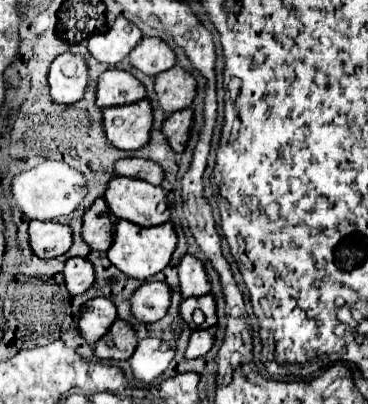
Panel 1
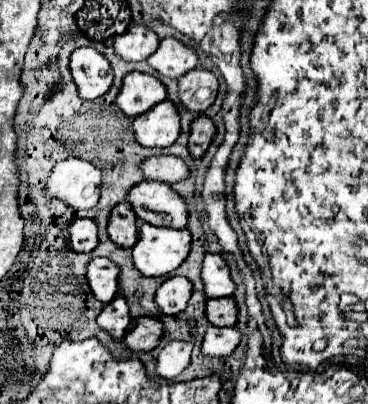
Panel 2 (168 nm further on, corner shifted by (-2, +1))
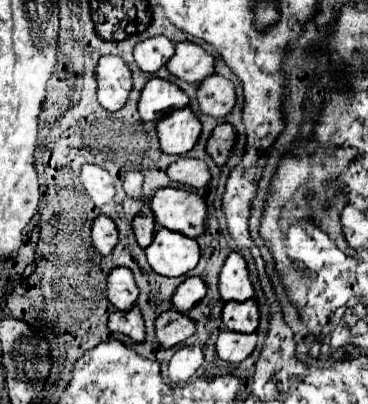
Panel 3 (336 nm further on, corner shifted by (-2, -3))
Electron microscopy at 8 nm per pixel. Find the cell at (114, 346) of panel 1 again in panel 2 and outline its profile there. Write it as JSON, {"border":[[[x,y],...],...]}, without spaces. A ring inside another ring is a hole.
{"border":[[[137,317],[131,319],[127,327],[127,335],[123,337],[123,345],[129,351],[151,351],[157,347],[159,337],[163,333],[163,327],[153,317]]]}

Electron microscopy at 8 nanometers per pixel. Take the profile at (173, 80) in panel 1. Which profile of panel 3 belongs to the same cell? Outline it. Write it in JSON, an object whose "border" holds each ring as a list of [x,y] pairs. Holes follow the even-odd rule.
{"border":[[[211,75],[201,83],[197,91],[197,101],[199,101],[201,113],[221,119],[229,115],[231,109],[235,107],[235,101],[237,101],[235,85],[221,75]]]}

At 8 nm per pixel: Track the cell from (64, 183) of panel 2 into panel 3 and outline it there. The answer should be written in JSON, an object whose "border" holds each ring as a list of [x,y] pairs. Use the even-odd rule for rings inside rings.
{"border":[[[85,165],[81,171],[81,181],[97,207],[109,203],[115,195],[113,177],[105,169],[101,169],[99,165]]]}

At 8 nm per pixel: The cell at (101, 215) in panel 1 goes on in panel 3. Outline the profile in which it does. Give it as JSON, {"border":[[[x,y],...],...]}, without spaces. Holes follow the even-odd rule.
{"border":[[[143,207],[139,211],[139,215],[133,219],[133,233],[141,247],[151,245],[151,241],[153,241],[153,235],[155,235],[155,219],[153,217],[155,217],[153,211],[149,207]]]}

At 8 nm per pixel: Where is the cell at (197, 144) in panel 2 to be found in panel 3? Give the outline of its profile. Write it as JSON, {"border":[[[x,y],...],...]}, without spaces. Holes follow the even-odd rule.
{"border":[[[223,123],[219,127],[215,127],[213,135],[207,141],[207,153],[211,155],[211,159],[217,165],[225,165],[229,159],[229,153],[235,147],[235,129],[229,123]]]}

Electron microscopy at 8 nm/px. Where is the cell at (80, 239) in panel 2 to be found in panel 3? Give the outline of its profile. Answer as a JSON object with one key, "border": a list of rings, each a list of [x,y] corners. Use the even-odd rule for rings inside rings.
{"border":[[[99,215],[91,227],[93,233],[93,245],[99,253],[109,255],[113,251],[113,247],[117,245],[119,233],[117,233],[117,225],[113,223],[111,217],[107,215]]]}

